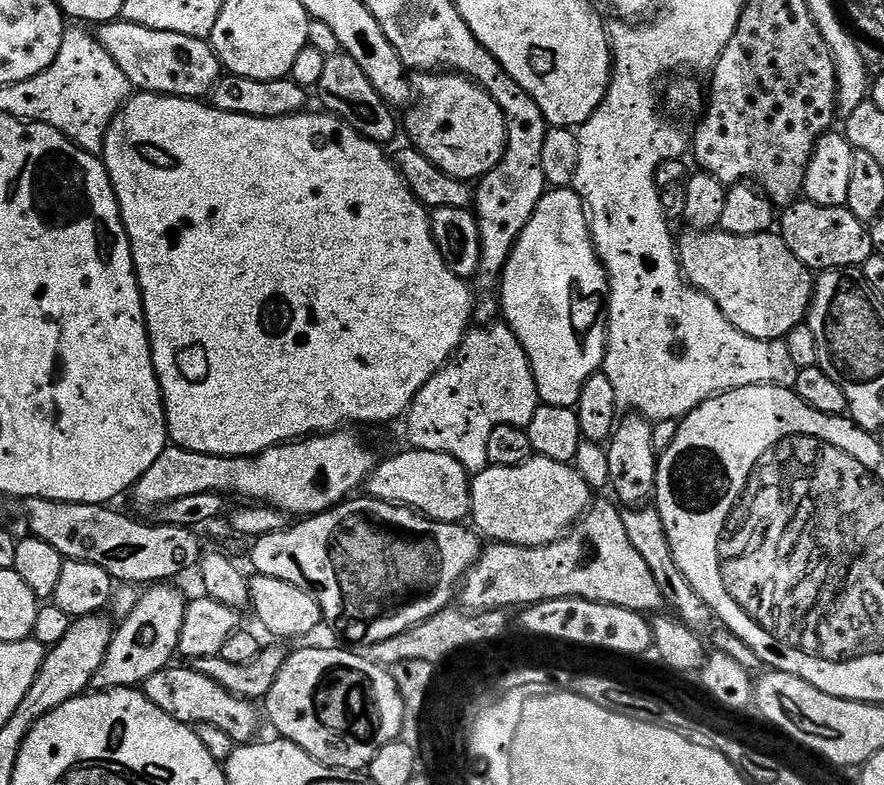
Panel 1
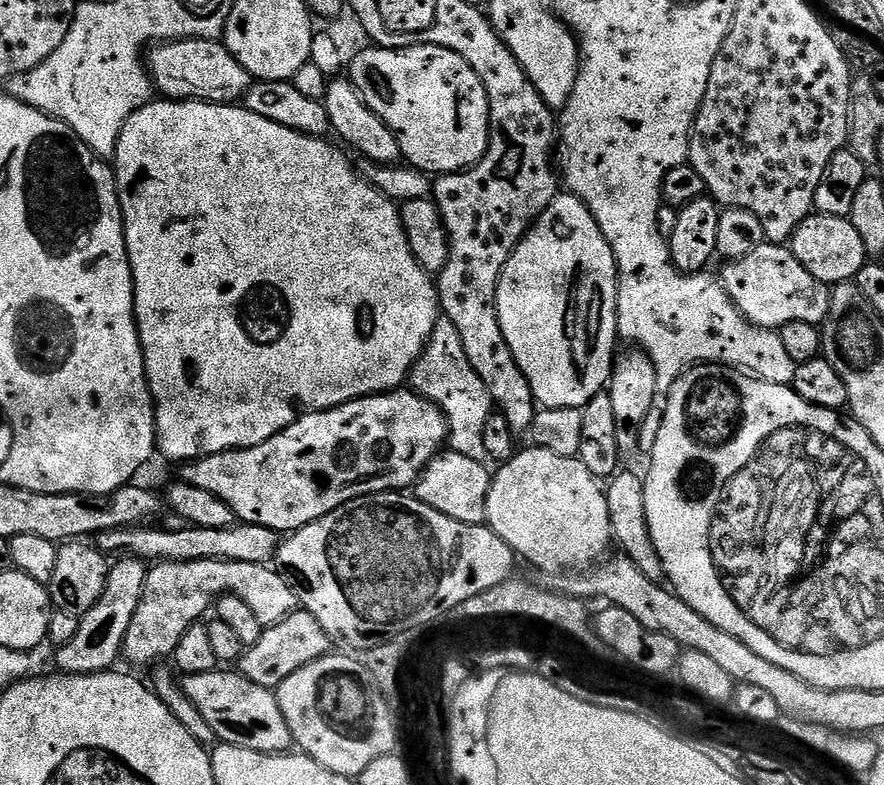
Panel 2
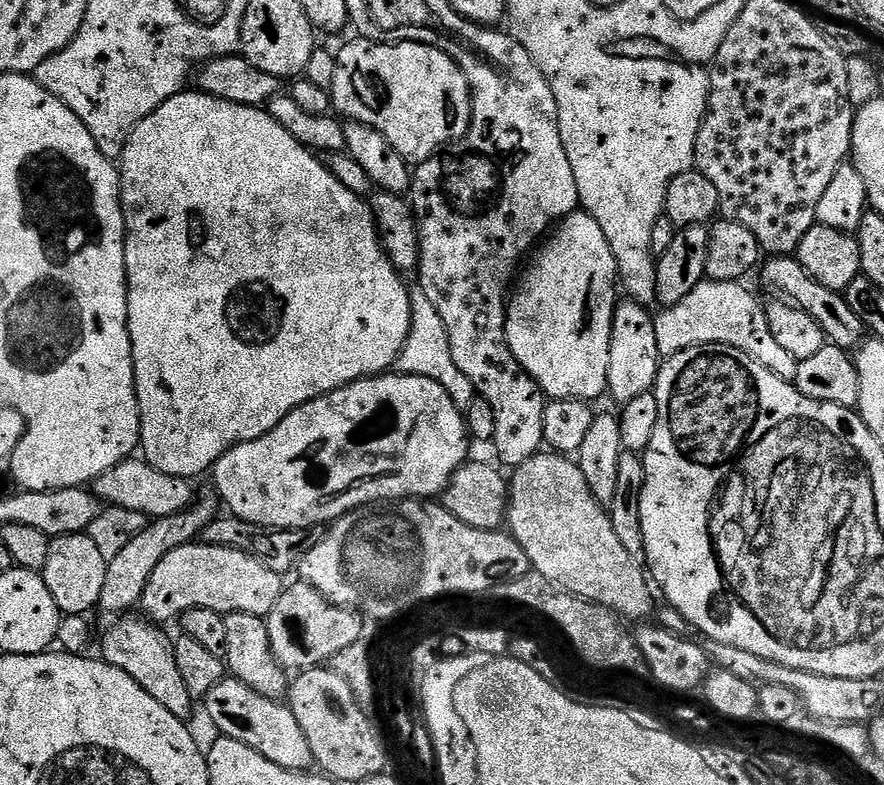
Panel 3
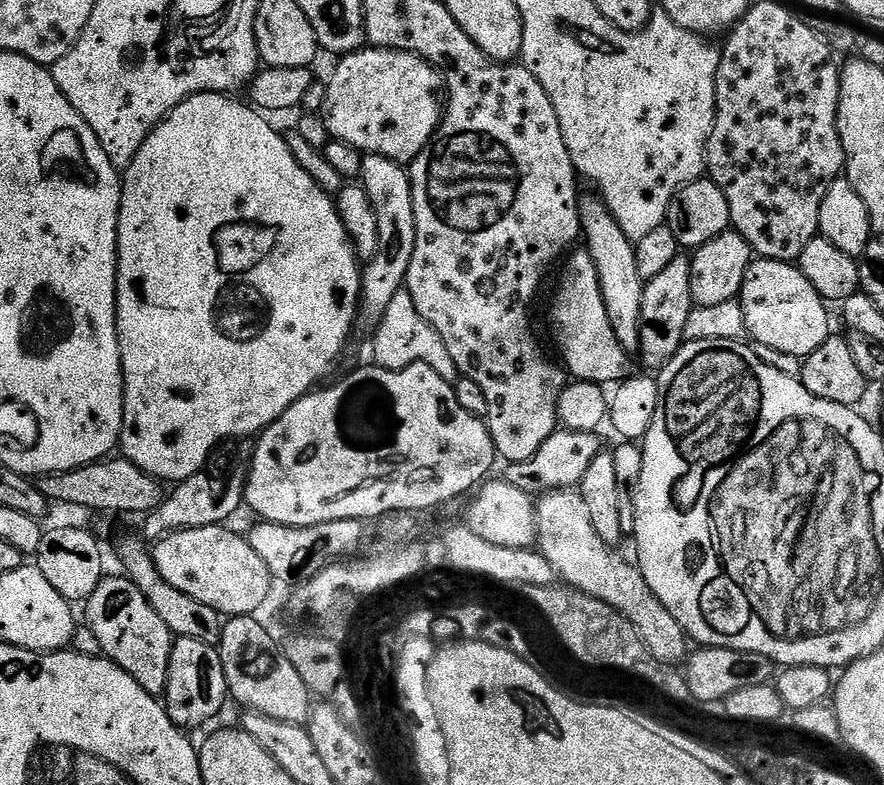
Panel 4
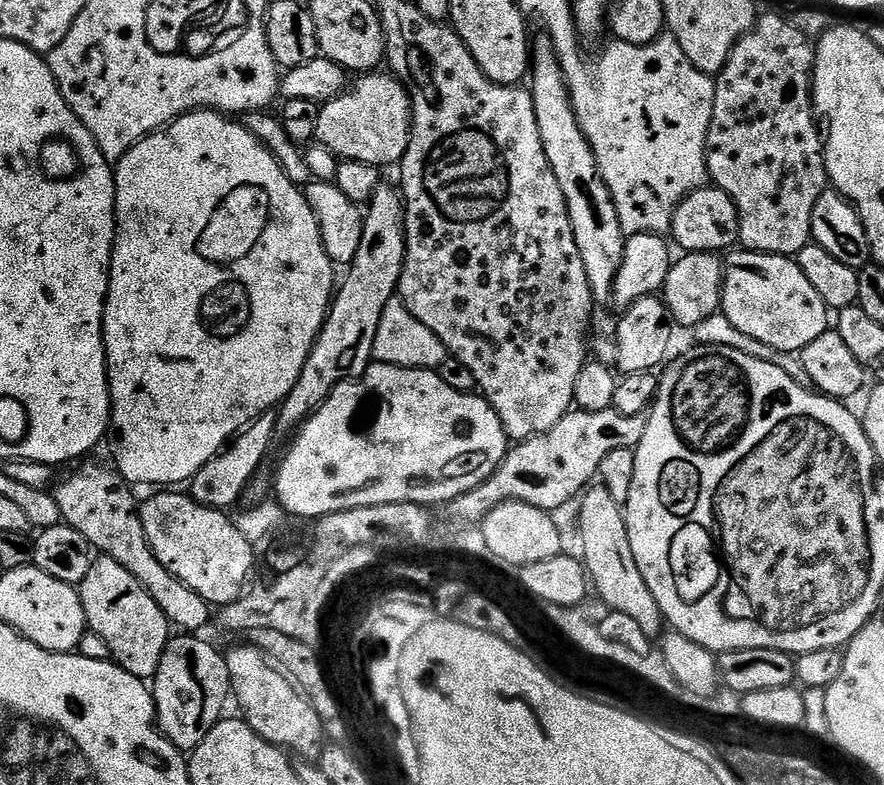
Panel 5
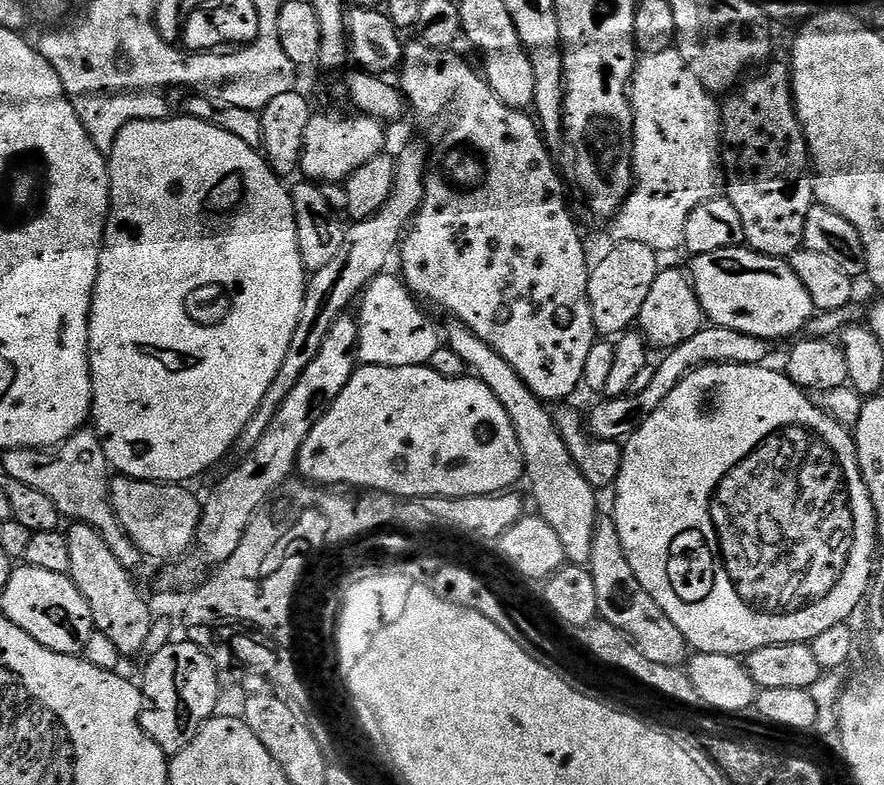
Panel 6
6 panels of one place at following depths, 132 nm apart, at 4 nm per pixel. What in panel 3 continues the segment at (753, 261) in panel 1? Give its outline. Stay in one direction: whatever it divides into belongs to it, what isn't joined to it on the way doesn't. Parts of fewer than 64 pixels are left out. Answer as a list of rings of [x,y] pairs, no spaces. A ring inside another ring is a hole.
[[[778,256],[767,261],[769,264],[763,265],[764,284],[768,288],[777,288],[781,292],[781,297],[787,298],[796,307],[800,308],[824,331],[827,343],[836,344],[845,350],[852,350],[865,339],[866,329],[863,322],[850,310],[847,299],[841,293],[830,290],[822,286],[822,282],[814,282],[810,274],[792,256]]]

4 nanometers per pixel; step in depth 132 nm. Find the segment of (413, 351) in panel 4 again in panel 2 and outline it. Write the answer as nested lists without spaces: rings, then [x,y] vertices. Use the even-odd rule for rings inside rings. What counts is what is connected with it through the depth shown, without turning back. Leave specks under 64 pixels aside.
[[[441,318],[434,326],[418,362],[408,373],[406,384],[411,391],[425,396],[432,404],[440,407],[448,423],[447,443],[451,451],[466,454],[466,458],[478,461],[485,459],[482,426],[486,426],[486,418],[494,415],[492,395],[486,390],[482,378],[474,374],[474,366],[470,366],[470,358],[466,358],[462,338],[454,322]]]

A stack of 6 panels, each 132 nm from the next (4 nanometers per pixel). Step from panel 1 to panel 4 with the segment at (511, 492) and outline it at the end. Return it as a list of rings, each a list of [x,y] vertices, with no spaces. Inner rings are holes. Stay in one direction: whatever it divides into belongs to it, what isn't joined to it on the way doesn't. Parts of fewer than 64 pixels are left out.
[[[546,491],[535,501],[534,527],[535,547],[544,555],[546,562],[554,566],[557,577],[567,587],[598,598],[615,612],[622,613],[630,626],[634,626],[638,638],[642,638],[646,650],[650,650],[652,657],[660,661],[661,665],[679,665],[685,659],[689,641],[684,627],[646,586],[646,578],[642,578],[639,567],[631,559],[623,560],[616,550],[602,542],[598,534],[594,534],[590,510],[586,510],[586,502],[579,491]]]

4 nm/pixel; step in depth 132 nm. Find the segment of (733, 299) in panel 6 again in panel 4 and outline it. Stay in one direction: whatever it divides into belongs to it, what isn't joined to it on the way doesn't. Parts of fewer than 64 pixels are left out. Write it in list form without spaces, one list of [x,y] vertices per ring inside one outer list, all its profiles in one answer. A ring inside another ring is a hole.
[[[753,259],[740,286],[738,303],[741,314],[744,316],[743,324],[748,328],[748,336],[756,339],[755,343],[761,349],[762,347],[769,348],[770,351],[781,352],[784,356],[803,358],[814,354],[814,350],[818,350],[818,346],[822,346],[822,342],[826,342],[830,335],[830,329],[828,329],[829,305],[820,297],[818,290],[810,286],[810,282],[801,274],[795,263],[786,260]]]

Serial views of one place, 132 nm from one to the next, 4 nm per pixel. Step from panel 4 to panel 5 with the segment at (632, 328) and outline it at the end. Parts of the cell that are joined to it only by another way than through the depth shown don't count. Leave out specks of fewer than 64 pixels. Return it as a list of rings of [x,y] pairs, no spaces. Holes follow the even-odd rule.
[[[537,36],[530,48],[530,91],[534,118],[538,122],[538,135],[542,138],[542,150],[546,150],[546,162],[550,162],[554,178],[558,178],[558,186],[562,186],[562,198],[566,198],[574,242],[578,242],[578,254],[582,254],[582,266],[586,266],[586,278],[590,282],[593,301],[611,301],[616,287],[618,266],[622,266],[622,250],[626,237],[610,190],[600,176],[600,167],[590,142],[578,126],[556,52],[546,36]]]

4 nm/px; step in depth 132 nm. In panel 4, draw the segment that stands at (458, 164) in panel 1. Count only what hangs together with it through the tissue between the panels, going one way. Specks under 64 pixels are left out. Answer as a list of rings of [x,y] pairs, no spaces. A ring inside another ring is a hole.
[[[365,46],[358,52],[349,52],[339,57],[340,65],[332,72],[332,77],[326,80],[326,98],[324,99],[324,107],[322,115],[324,125],[332,140],[341,140],[344,144],[349,144],[351,148],[356,149],[361,154],[370,156],[381,156],[382,158],[390,158],[396,164],[404,164],[415,160],[416,155],[421,152],[436,133],[442,119],[442,77],[432,65],[426,63],[421,56],[416,56],[413,52],[399,52],[393,48],[373,48]]]

